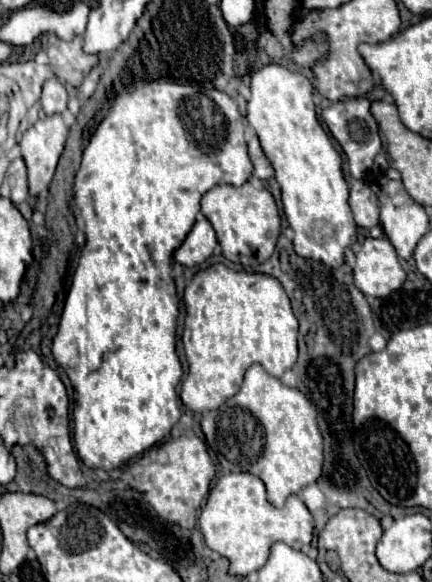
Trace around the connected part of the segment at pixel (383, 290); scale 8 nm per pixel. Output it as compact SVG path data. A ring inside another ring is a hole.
M366 237L362 241L352 275L354 285L370 297L388 297L392 291L400 289L406 279L406 273L398 263L396 249L386 237Z

